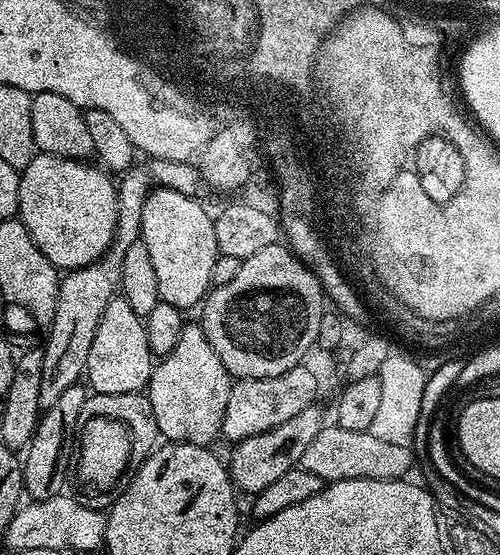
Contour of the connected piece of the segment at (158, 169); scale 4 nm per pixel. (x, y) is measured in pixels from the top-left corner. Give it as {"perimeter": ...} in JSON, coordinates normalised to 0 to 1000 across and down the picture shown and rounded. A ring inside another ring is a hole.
{"perimeter":[[[296,286],[292,294],[294,303],[264,299],[236,319],[234,407],[214,454],[178,479],[140,485],[118,506],[106,580],[90,598],[94,620],[84,622],[80,737],[92,739],[106,732],[106,724],[114,724],[122,710],[144,705],[152,697],[150,690],[168,676],[178,623],[186,623],[186,602],[194,602],[202,566],[210,566],[210,551],[218,551],[218,544],[228,541],[240,524],[242,472],[250,465],[250,450],[258,450],[258,443],[266,443],[266,436],[280,431],[286,407],[282,386],[304,339],[344,339],[372,353],[390,353],[390,337],[400,337],[400,319],[380,294],[306,286]]]}

